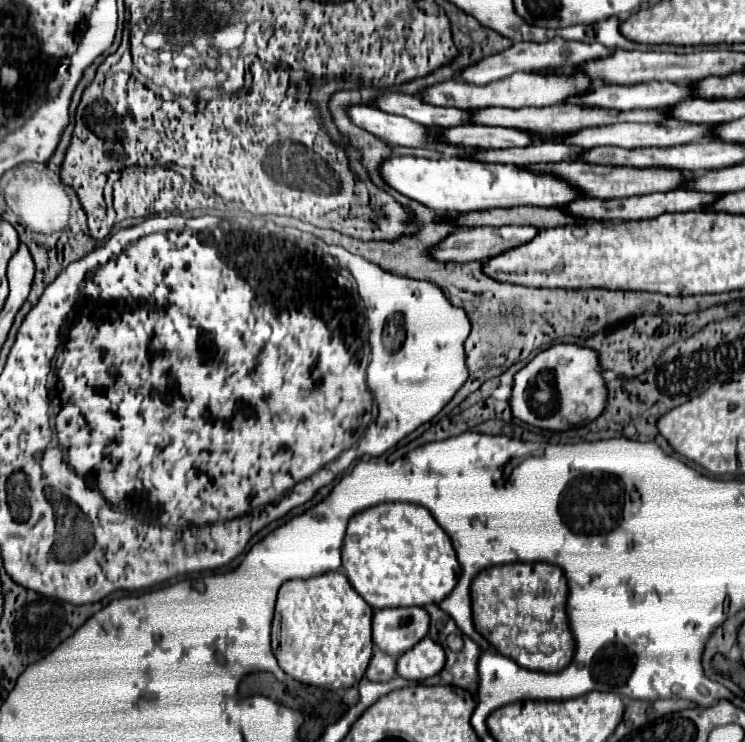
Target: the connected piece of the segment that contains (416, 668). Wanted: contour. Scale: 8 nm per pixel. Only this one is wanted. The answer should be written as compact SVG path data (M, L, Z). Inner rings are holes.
M430 637L422 639L422 643L416 643L410 651L402 653L396 661L396 671L400 677L410 681L428 679L442 671L446 661L446 655L438 643L434 643Z

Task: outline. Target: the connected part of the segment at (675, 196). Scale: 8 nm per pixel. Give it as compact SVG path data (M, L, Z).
M674 189L666 193L650 193L650 195L638 195L638 197L626 197L626 199L574 199L568 205L562 207L572 217L578 219L620 219L620 221L638 221L638 219L654 219L656 215L662 213L682 213L682 211L698 211L706 207L708 203L714 203L718 195L698 195L696 191L684 191L684 189Z

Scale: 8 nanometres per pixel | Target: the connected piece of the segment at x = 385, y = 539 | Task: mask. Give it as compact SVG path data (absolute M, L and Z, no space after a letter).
M382 503L356 513L342 543L342 569L350 573L354 591L374 609L440 603L460 575L450 537L428 509L412 503Z

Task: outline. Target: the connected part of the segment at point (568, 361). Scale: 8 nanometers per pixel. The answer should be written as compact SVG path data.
M574 343L552 345L538 353L514 377L512 413L524 423L550 431L566 431L594 421L606 407L608 387L602 377L598 353Z

